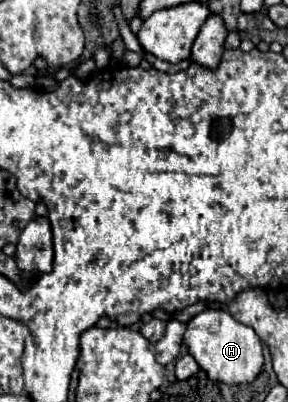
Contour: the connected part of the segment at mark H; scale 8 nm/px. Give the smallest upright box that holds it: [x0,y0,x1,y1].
[183,309,263,385]

